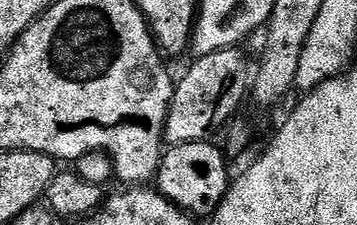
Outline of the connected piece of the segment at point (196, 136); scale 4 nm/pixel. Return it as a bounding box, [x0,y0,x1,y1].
[164,47,250,147]

